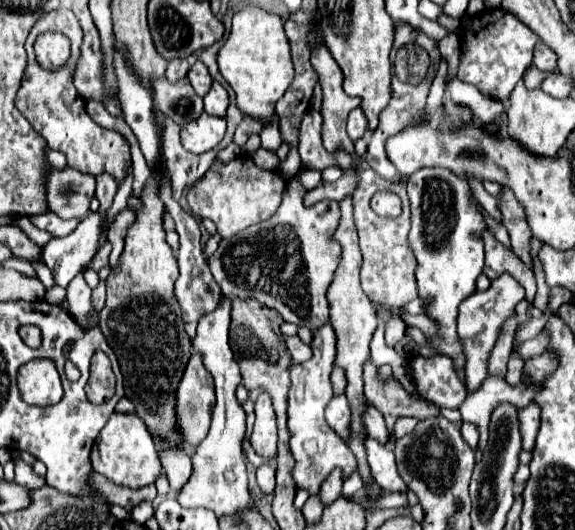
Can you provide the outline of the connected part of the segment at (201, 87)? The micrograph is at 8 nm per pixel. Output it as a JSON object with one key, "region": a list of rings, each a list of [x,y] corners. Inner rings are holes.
{"region":[[[197,61],[191,69],[189,69],[189,73],[187,73],[187,79],[191,81],[191,85],[193,85],[193,89],[203,97],[209,89],[211,89],[211,75],[209,75],[209,71],[207,71],[207,67],[201,63],[201,61]]]}

